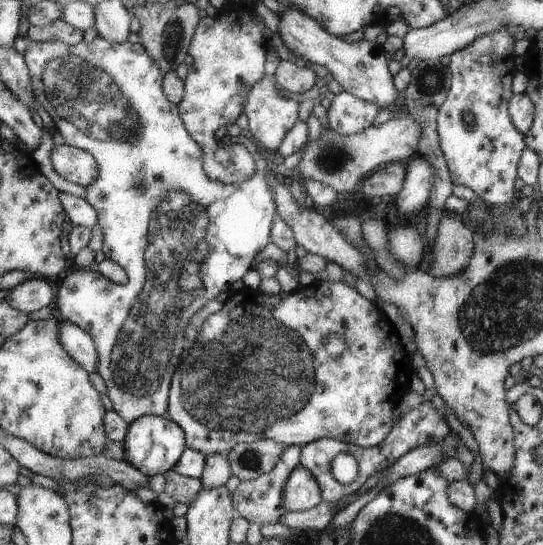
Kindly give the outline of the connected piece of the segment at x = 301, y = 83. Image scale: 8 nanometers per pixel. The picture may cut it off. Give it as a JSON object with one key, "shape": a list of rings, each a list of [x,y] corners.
{"shape":[[[280,60],[271,76],[279,87],[287,92],[299,94],[309,90],[315,82],[315,74],[310,67],[301,67],[290,61]]]}

